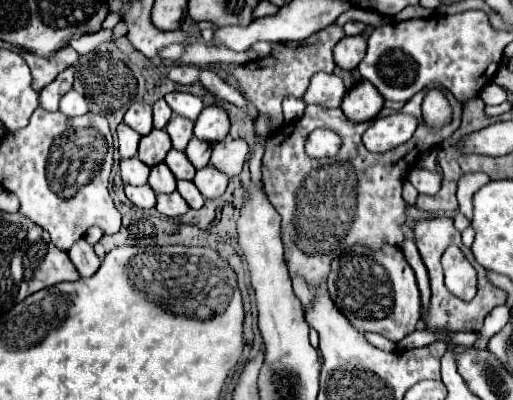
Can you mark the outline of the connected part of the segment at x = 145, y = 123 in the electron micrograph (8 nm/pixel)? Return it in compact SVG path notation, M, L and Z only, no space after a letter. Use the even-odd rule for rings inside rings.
M132 103L124 115L124 123L140 135L148 135L152 131L152 107L146 103Z

